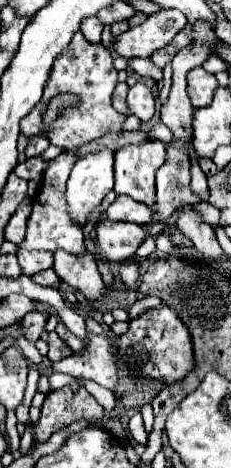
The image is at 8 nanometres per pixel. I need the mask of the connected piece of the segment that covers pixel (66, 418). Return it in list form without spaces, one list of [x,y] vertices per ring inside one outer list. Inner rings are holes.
[[[78,380],[76,392],[66,386],[68,392],[50,390],[46,394],[40,420],[34,424],[34,436],[38,442],[46,442],[54,430],[68,426],[74,420],[100,420],[104,416],[104,408],[88,394],[88,390]]]

